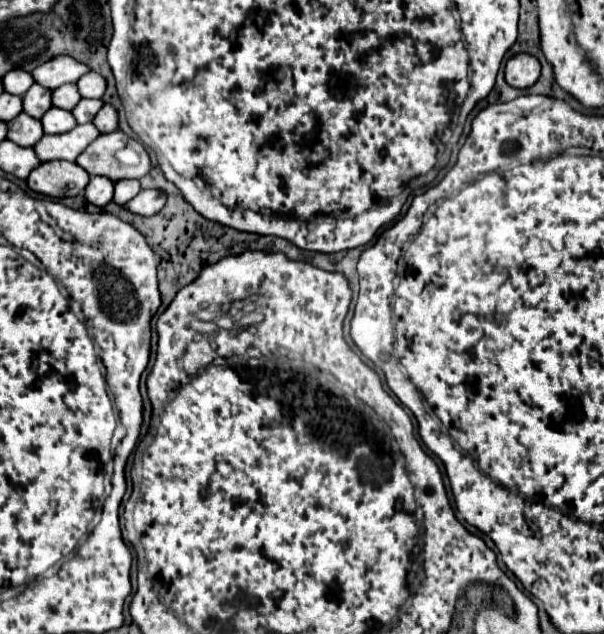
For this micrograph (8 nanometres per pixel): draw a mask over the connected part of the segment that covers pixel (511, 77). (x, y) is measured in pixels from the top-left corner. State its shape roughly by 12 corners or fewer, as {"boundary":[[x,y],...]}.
{"boundary":[[533,54],[509,58],[505,80],[513,88],[529,88],[541,74]]}

